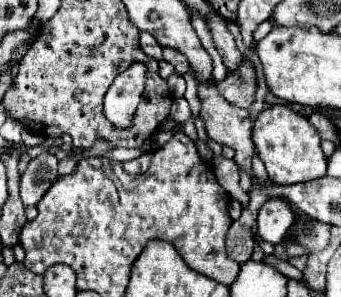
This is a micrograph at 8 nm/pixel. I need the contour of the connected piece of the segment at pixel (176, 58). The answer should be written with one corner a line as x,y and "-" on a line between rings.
164,48
164,60
168,60
174,66
176,74
180,76
186,74
186,56
182,56
180,52
174,52
172,48

